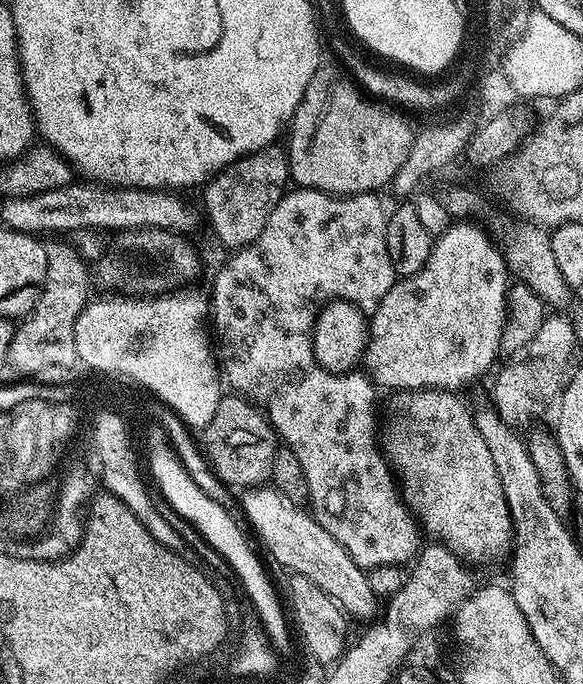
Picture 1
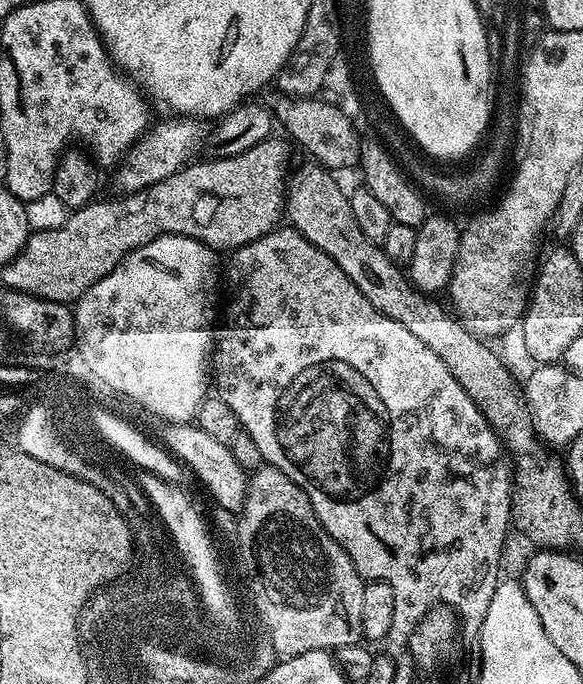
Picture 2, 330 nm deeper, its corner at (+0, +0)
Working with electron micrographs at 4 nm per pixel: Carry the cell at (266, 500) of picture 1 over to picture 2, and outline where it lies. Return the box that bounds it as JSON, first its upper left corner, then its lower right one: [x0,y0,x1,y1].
[162,422,249,513]

